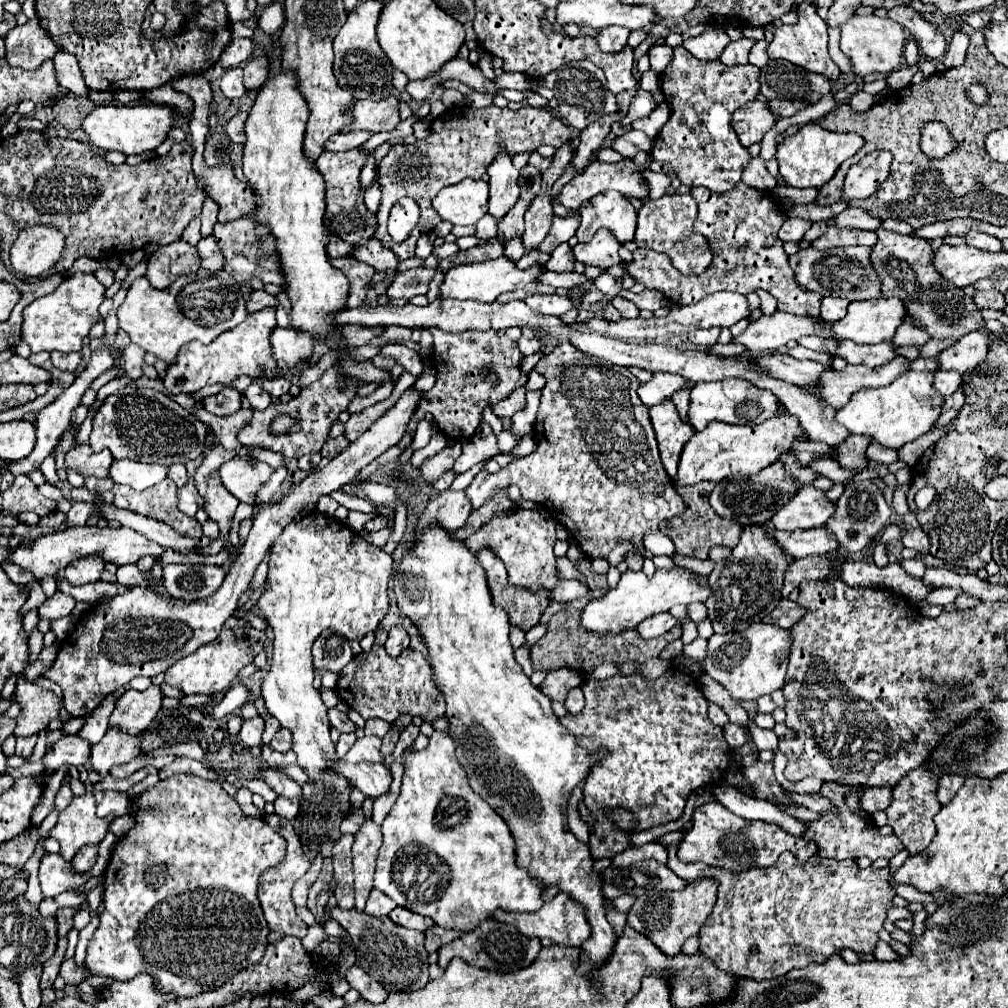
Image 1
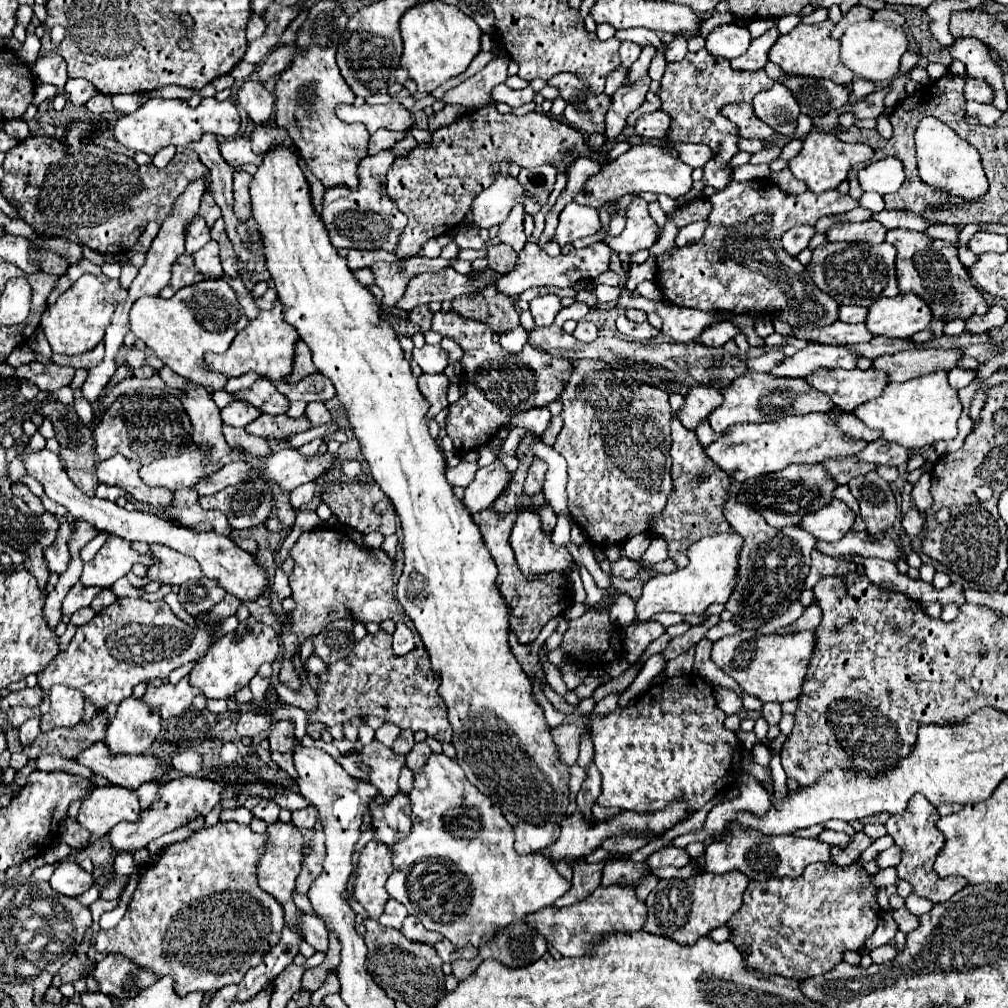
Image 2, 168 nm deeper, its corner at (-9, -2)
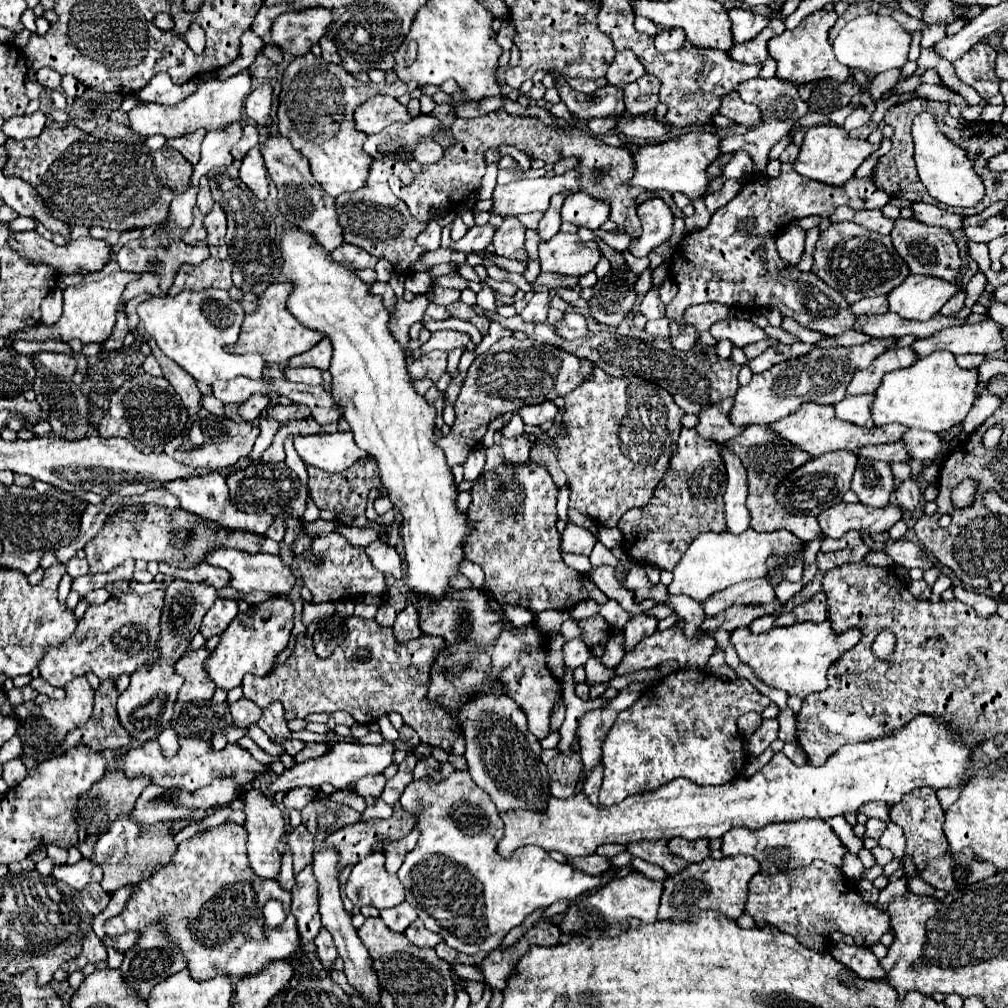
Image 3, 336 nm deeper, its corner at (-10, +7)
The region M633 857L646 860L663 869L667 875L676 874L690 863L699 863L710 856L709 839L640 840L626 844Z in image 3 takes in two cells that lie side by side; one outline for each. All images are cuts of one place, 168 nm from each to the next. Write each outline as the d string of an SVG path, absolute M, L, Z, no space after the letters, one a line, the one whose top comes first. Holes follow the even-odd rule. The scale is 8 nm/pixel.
M678 837L668 841L669 851L689 863L699 863L710 856L709 839L686 840Z
M667 839L640 840L638 842L628 843L626 846L628 852L633 857L646 860L646 862L658 866L667 875L676 874L676 872L680 872L682 868L690 864L686 860L680 859L679 856L675 856L675 853L669 851Z

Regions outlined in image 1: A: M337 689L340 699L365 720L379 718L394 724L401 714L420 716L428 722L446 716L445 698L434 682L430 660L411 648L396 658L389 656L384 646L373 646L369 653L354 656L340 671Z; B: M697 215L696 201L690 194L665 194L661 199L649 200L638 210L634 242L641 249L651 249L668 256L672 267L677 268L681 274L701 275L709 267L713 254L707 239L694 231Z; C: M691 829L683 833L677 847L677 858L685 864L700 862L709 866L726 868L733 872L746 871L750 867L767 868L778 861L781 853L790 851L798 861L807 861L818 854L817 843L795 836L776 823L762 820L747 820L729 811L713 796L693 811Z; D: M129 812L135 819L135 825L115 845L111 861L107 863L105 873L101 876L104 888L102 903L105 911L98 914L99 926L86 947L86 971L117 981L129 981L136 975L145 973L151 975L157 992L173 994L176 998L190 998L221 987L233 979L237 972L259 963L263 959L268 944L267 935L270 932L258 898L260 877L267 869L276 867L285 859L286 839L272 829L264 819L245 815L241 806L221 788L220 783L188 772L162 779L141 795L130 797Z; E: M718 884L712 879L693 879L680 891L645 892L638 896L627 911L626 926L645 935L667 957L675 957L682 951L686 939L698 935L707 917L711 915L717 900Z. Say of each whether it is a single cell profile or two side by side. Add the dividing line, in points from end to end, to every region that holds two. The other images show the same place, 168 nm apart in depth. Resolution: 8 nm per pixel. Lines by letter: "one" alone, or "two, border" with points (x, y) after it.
A: one
B: one
C: one
D: one
E: one

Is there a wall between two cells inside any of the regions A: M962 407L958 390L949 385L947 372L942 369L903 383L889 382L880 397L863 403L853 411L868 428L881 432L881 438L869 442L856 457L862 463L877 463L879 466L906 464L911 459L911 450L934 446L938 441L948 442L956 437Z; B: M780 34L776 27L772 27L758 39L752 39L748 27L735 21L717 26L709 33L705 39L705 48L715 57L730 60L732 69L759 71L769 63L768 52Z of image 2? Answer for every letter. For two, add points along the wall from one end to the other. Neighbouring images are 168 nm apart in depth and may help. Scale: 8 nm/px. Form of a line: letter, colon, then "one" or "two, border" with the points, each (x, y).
A: two, border (880, 438), (895, 442), (910, 450)
B: two, border (752, 39), (749, 42), (748, 48), (740, 56), (730, 60)

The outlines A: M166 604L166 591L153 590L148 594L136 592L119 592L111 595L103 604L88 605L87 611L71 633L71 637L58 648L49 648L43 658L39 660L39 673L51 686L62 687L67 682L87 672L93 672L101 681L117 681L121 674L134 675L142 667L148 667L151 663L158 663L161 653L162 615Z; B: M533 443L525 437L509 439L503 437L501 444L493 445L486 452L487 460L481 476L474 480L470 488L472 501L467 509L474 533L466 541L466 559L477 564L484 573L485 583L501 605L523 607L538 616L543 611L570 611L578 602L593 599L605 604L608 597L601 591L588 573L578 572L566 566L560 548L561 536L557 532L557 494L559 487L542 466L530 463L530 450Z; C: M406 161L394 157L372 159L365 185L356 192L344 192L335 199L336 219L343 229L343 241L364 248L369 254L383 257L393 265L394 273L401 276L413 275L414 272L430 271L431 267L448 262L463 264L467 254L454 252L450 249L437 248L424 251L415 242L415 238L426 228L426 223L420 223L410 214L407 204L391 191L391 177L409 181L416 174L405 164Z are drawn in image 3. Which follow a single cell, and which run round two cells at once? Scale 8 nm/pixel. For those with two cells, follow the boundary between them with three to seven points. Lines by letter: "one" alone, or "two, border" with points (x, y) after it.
A: one
B: two, border (528, 462), (517, 466), (501, 464), (481, 476)
C: two, border (424, 251), (418, 258), (418, 261), (430, 268)

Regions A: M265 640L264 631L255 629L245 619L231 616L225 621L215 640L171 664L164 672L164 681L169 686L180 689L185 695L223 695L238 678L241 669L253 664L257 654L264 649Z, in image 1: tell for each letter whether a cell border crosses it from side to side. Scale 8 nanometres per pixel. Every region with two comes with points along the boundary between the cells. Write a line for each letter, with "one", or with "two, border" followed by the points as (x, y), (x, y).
A: one

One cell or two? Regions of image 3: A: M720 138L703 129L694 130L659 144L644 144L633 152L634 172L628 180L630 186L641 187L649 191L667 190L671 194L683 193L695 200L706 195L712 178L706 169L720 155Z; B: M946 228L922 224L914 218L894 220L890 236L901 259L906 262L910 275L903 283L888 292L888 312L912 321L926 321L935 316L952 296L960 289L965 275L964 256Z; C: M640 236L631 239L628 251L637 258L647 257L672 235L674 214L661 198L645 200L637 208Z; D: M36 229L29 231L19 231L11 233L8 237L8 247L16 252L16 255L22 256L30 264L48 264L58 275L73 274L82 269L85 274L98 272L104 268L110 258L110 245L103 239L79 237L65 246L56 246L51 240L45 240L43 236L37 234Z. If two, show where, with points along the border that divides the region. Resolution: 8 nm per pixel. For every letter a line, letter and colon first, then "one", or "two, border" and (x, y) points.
A: one
B: two, border (910, 275), (929, 275), (959, 285)
C: one
D: one

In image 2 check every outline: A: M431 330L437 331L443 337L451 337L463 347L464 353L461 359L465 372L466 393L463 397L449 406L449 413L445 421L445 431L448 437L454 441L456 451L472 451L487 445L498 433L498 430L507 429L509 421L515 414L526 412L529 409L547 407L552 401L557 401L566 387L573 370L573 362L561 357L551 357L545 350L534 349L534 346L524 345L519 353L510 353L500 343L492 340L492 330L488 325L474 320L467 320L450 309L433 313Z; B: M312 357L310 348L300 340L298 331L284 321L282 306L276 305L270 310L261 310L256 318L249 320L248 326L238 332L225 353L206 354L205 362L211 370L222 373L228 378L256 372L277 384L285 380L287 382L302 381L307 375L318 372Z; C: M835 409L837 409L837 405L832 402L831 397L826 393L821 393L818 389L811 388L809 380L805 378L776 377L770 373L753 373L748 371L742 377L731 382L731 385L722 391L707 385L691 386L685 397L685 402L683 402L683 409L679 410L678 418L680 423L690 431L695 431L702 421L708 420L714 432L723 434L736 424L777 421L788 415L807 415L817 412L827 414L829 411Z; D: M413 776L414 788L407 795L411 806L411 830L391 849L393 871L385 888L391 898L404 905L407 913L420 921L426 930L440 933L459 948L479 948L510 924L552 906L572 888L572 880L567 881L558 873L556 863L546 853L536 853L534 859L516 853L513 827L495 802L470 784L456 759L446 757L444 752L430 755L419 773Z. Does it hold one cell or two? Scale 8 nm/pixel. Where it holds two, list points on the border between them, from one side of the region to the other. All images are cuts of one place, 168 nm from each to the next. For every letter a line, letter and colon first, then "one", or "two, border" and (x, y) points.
A: one
B: two, border (299, 340), (296, 342), (292, 370), (285, 377), (286, 379)
C: two, border (721, 391), (722, 402), (707, 417), (708, 419)
D: one

